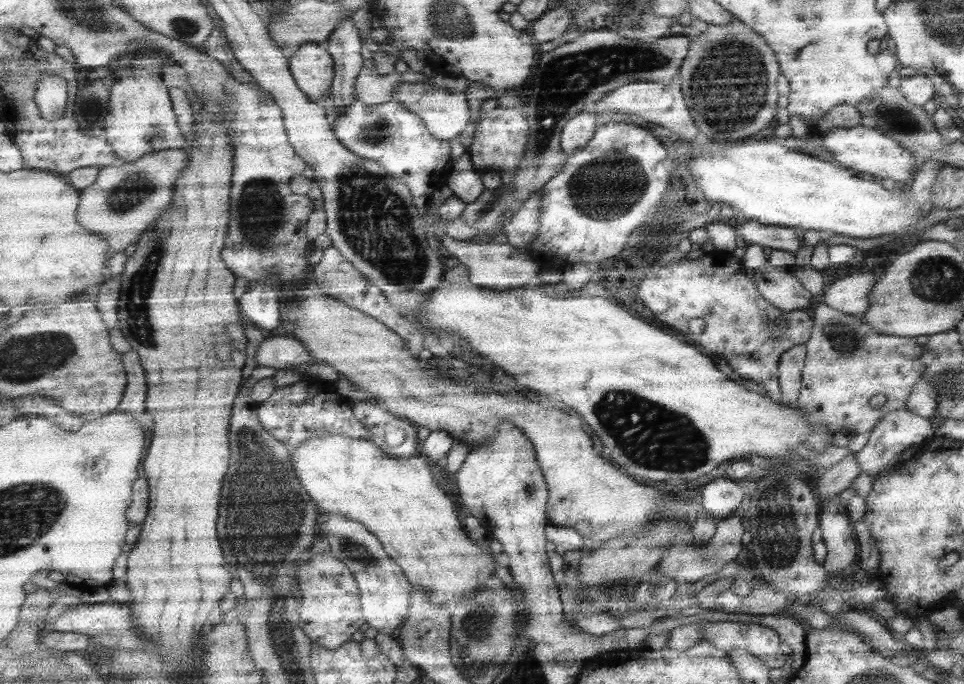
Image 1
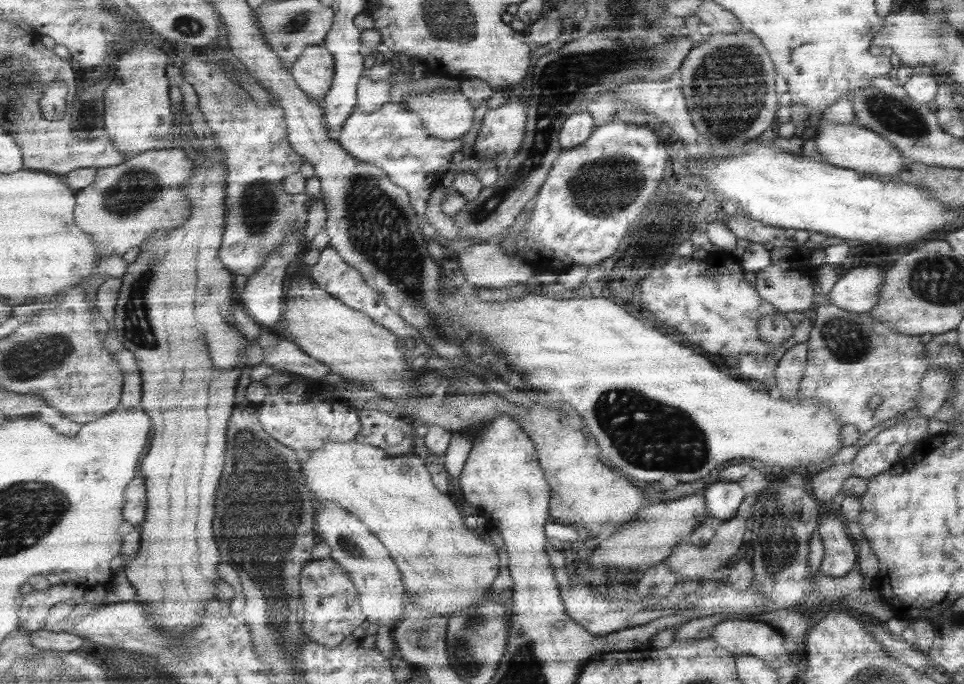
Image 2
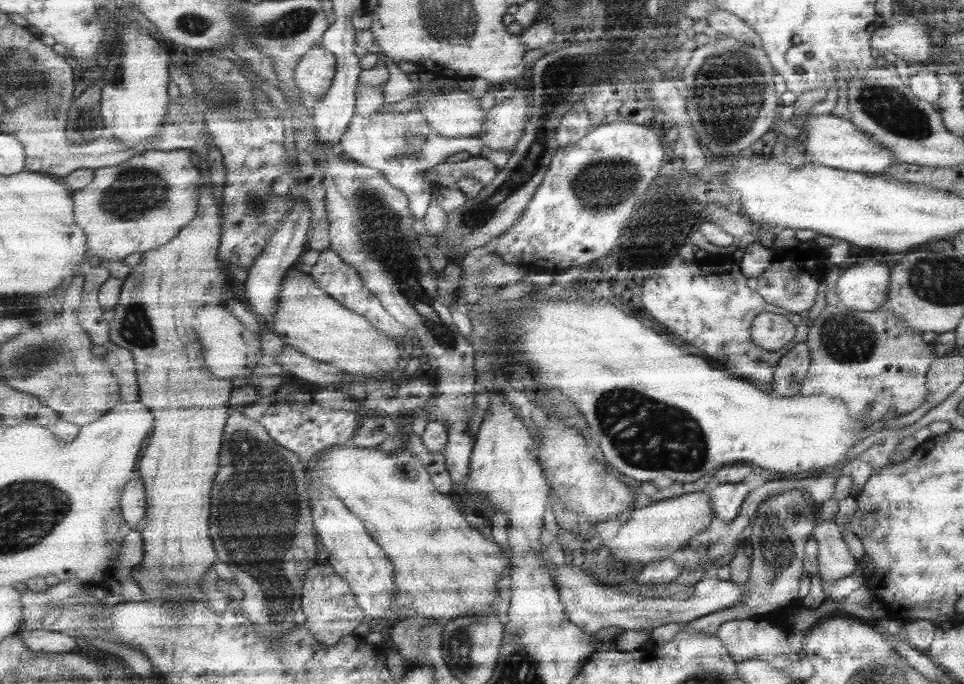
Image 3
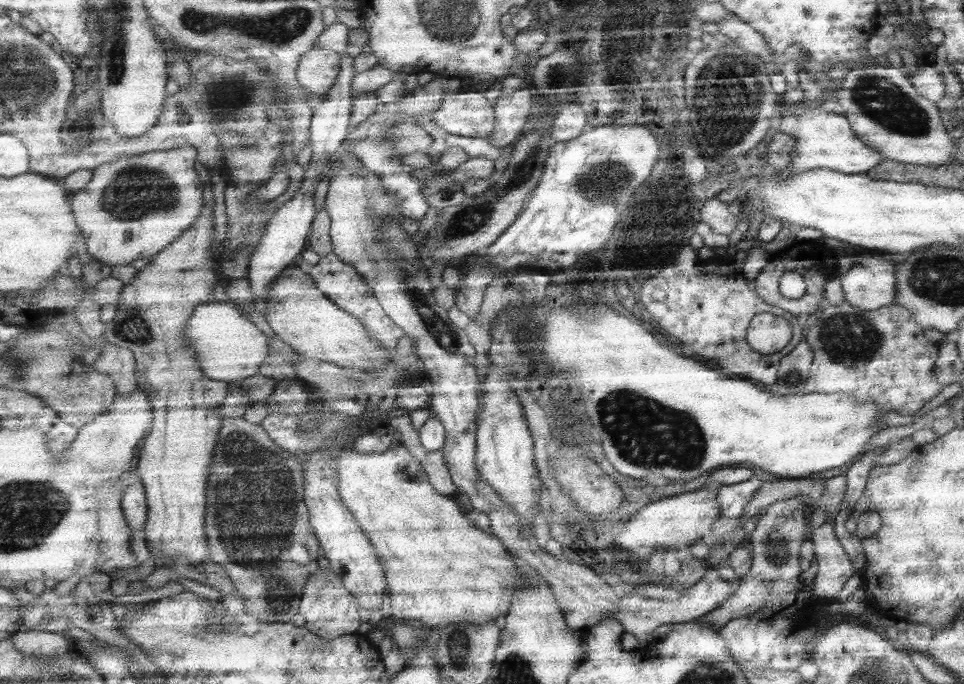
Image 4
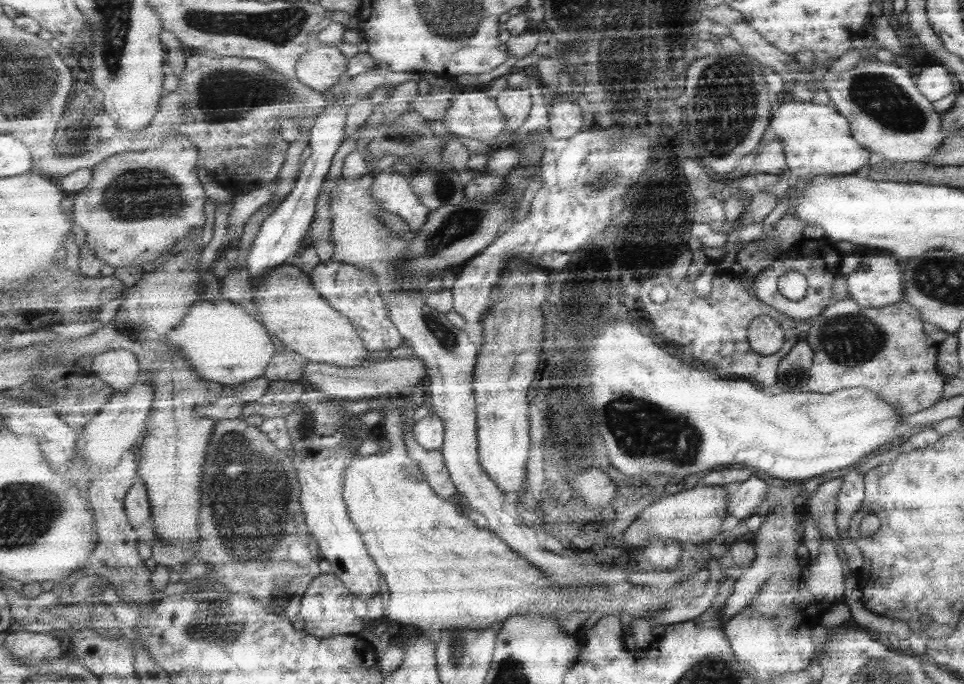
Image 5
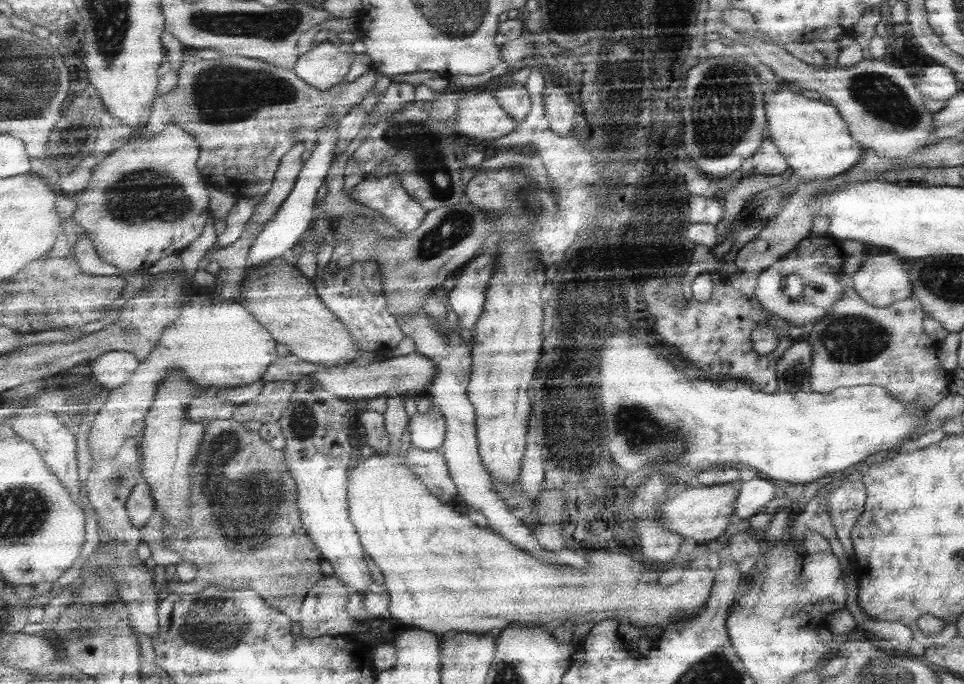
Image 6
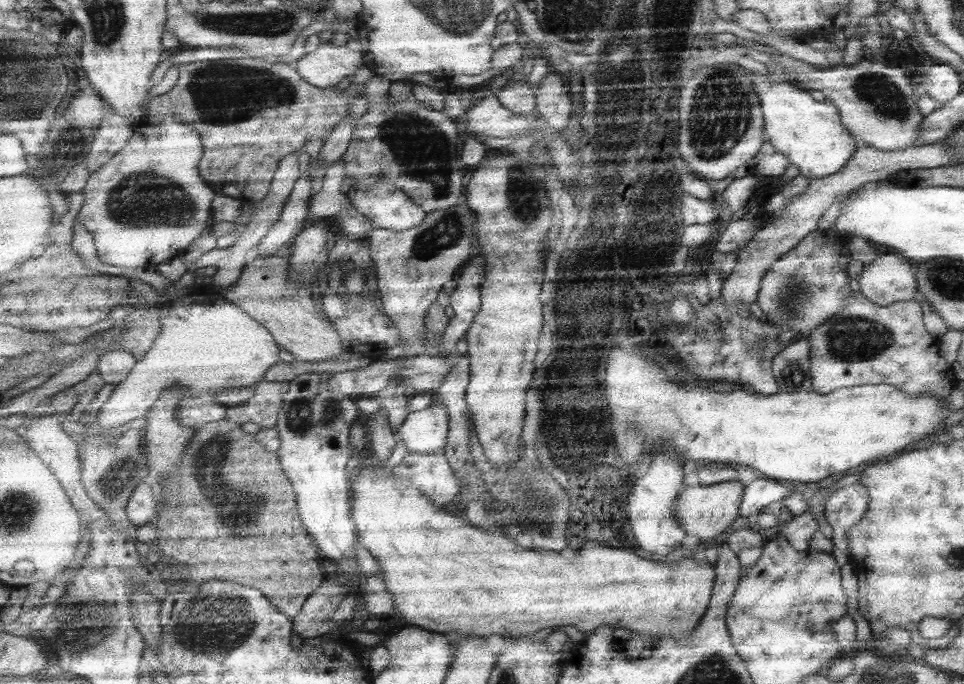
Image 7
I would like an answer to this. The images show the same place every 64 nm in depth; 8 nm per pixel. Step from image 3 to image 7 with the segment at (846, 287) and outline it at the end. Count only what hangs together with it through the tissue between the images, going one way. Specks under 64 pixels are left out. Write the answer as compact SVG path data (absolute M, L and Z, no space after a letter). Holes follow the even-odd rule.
M895 254L877 256L867 266L863 266L861 274L857 276L857 284L859 284L857 292L861 292L863 298L867 298L867 302L875 306L891 306L893 302L901 302L901 300L905 302L917 298L917 282L913 278L913 270L907 262L903 262Z

